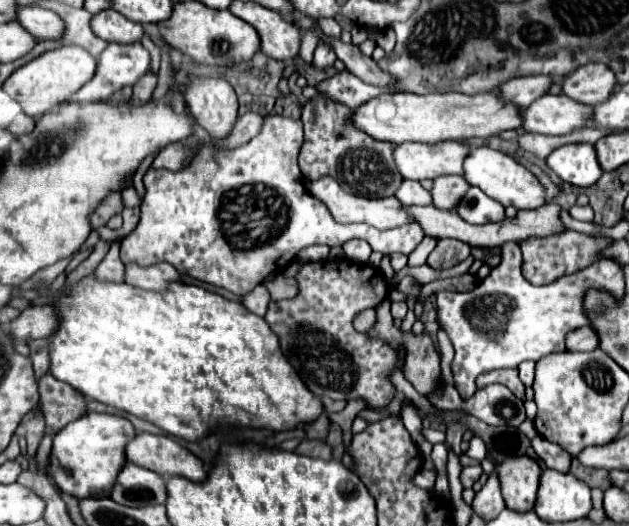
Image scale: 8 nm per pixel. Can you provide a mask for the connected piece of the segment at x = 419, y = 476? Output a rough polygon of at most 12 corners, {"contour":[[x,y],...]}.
{"contour":[[428,469],[418,471],[412,477],[420,489],[432,489],[436,473]]}

